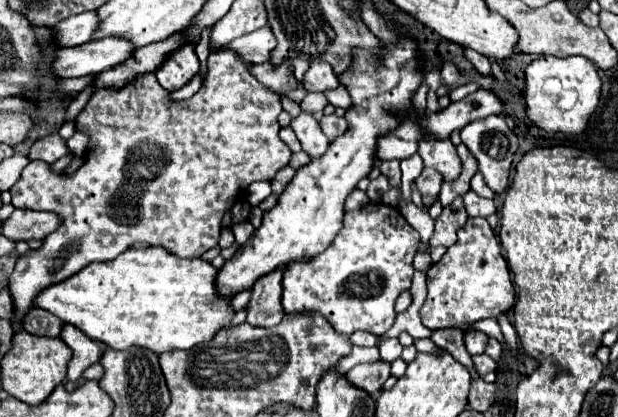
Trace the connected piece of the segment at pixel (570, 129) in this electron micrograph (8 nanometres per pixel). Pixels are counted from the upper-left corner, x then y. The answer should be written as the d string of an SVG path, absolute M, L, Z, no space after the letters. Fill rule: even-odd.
M540 56L524 70L524 102L526 116L546 132L562 132L578 136L586 130L590 116L600 100L600 76L592 62L582 56L556 58Z

